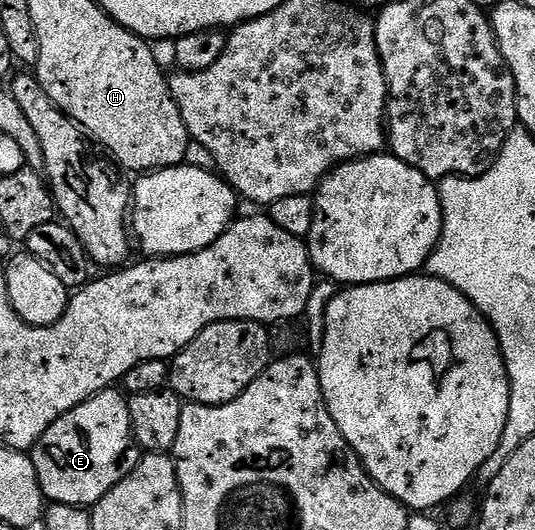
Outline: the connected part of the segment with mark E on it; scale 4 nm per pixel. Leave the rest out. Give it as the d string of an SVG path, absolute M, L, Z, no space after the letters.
M111 387L74 406L42 434L30 455L45 501L79 508L96 504L134 470L142 455L132 434L128 396Z

